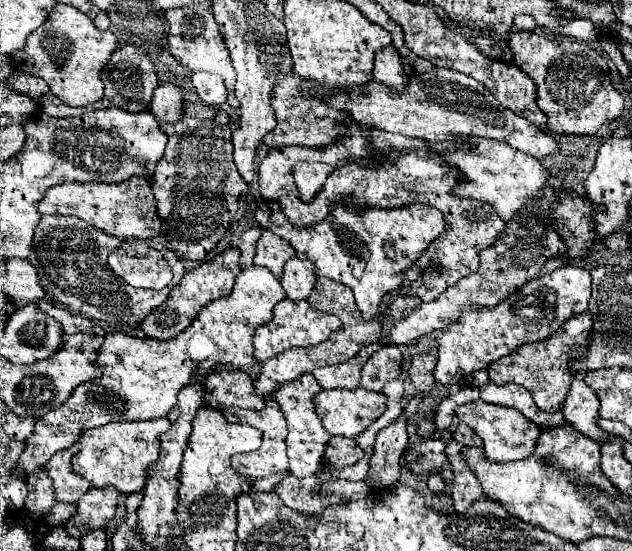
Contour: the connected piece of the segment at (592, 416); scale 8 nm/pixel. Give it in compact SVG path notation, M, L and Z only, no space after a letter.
M579 376L575 384L571 384L571 392L567 394L561 414L565 418L565 424L573 426L577 432L591 438L597 444L605 444L607 440L615 438L599 426L599 398L585 384L583 376Z

